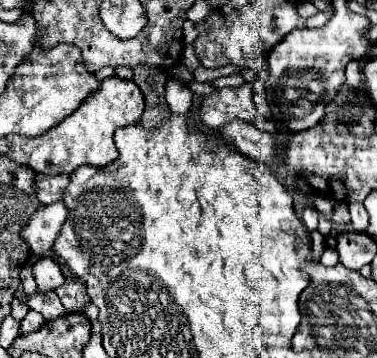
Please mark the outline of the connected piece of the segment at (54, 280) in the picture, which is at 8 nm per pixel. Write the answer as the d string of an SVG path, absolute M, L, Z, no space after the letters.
M43 257L33 265L33 273L35 273L35 281L41 293L47 291L55 291L57 287L61 287L65 283L65 277L59 269L59 265L51 259L51 257Z

